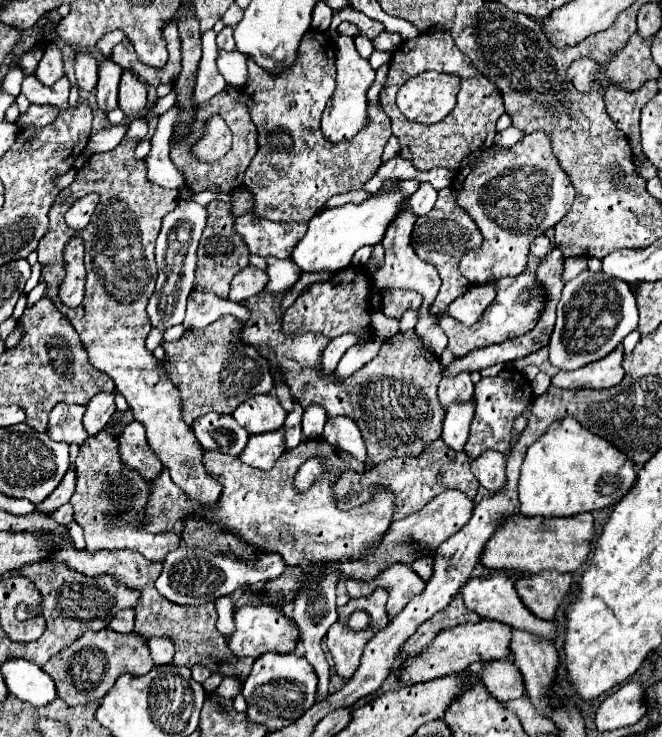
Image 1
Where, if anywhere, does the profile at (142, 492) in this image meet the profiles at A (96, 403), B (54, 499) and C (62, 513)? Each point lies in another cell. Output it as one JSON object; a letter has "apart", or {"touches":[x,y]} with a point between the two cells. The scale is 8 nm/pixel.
{"A":{"touches":[98,431]},"B":{"touches":[75,482]},"C":{"touches":[73,511]}}

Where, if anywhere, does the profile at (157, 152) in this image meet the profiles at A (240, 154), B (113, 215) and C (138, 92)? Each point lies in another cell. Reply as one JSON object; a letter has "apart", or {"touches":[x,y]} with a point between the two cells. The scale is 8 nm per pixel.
{"A":{"touches":[175,165]},"B":{"touches":[153,182]},"C":"apart"}

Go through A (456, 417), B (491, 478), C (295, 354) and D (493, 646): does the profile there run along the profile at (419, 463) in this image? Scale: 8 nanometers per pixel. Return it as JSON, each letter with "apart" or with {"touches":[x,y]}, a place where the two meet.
{"A":{"touches":[450,447]},"B":{"touches":[473,472]},"C":{"touches":[404,456]},"D":"apart"}

